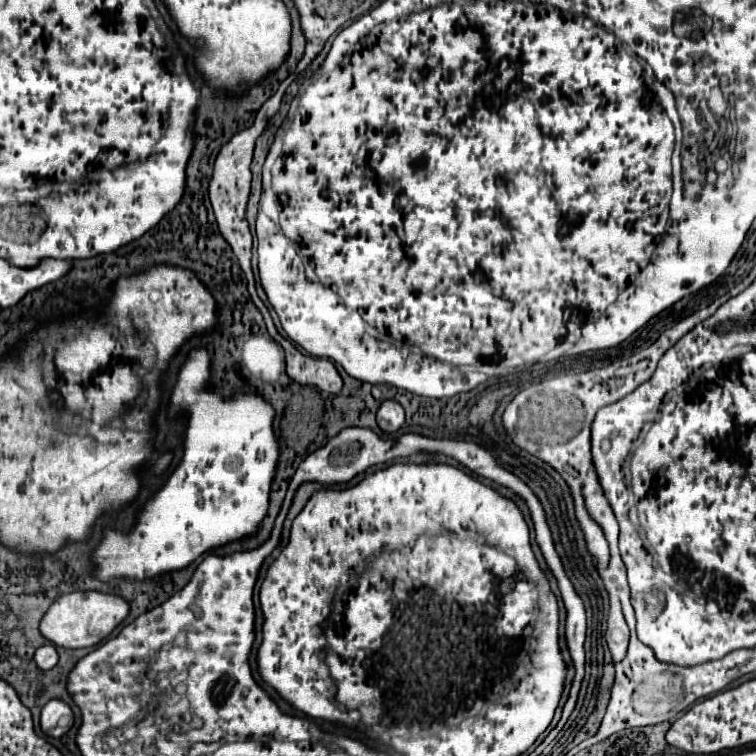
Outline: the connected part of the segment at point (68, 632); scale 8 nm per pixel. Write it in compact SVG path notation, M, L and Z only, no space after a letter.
M98 590L70 592L60 596L50 606L50 610L44 614L40 622L40 632L54 646L62 646L62 648L96 646L102 640L106 640L112 634L112 630L124 622L128 614L130 614L130 602L118 594L106 594Z

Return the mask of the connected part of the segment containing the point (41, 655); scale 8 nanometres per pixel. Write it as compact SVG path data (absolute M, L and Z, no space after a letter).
M46 644L46 646L42 646L42 648L36 650L34 660L36 660L36 664L38 664L40 670L50 670L58 662L58 652L56 652L56 648L52 644Z

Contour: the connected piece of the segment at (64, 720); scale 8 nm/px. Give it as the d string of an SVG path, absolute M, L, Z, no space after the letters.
M52 698L46 702L46 706L42 708L42 716L40 716L40 726L44 734L52 738L60 738L72 728L72 724L74 724L74 712L64 700Z

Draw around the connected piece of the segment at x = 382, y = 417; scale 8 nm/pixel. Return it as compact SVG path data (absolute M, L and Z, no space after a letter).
M384 400L378 408L378 426L384 432L396 432L404 424L404 408L396 400Z

